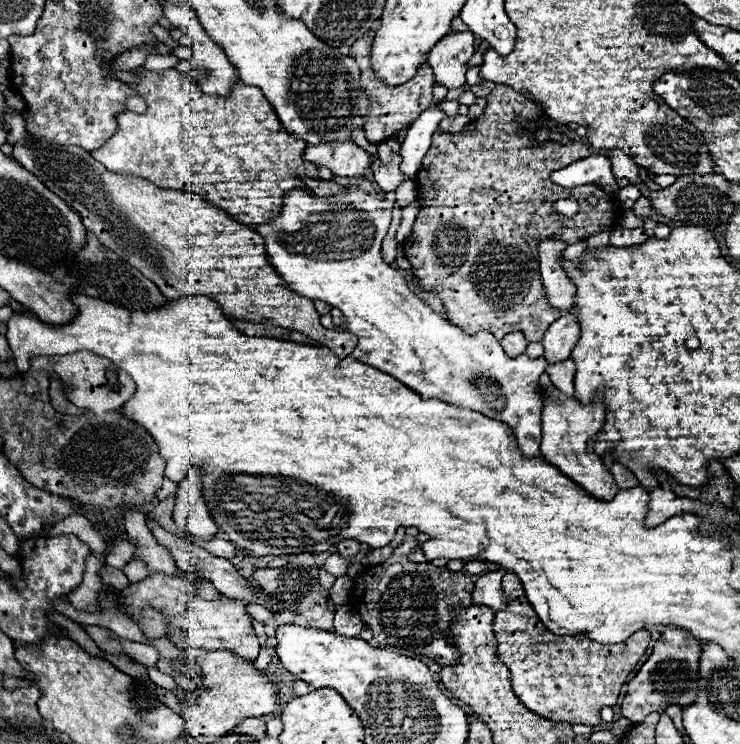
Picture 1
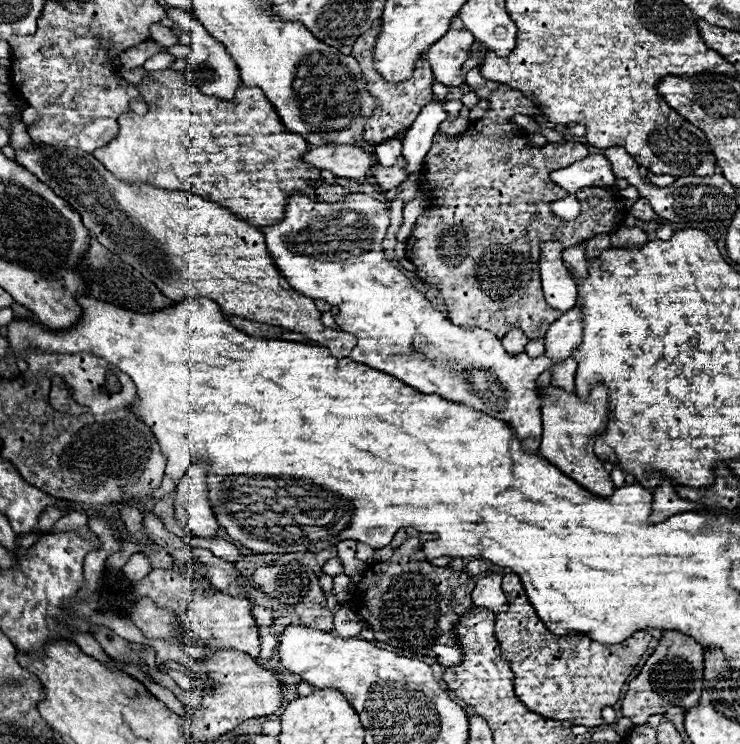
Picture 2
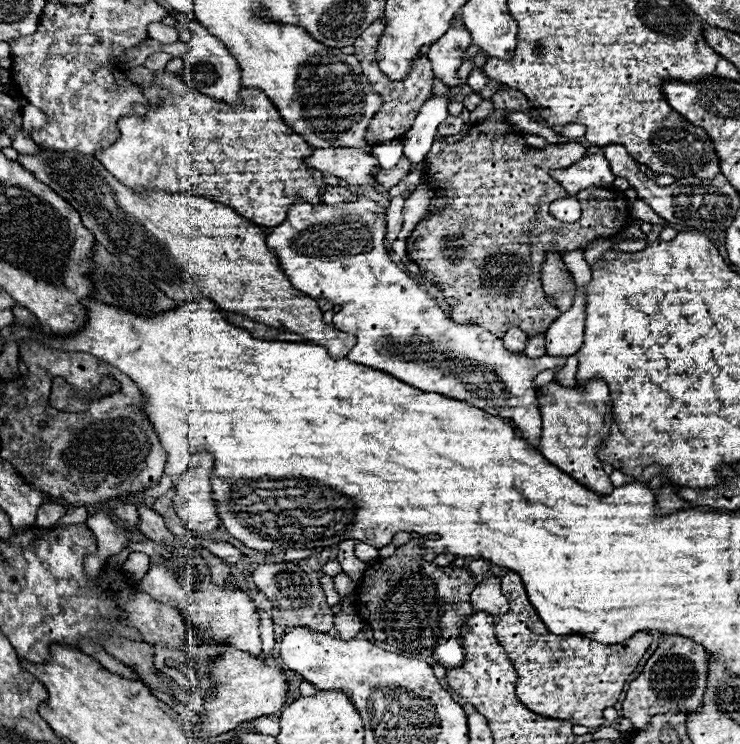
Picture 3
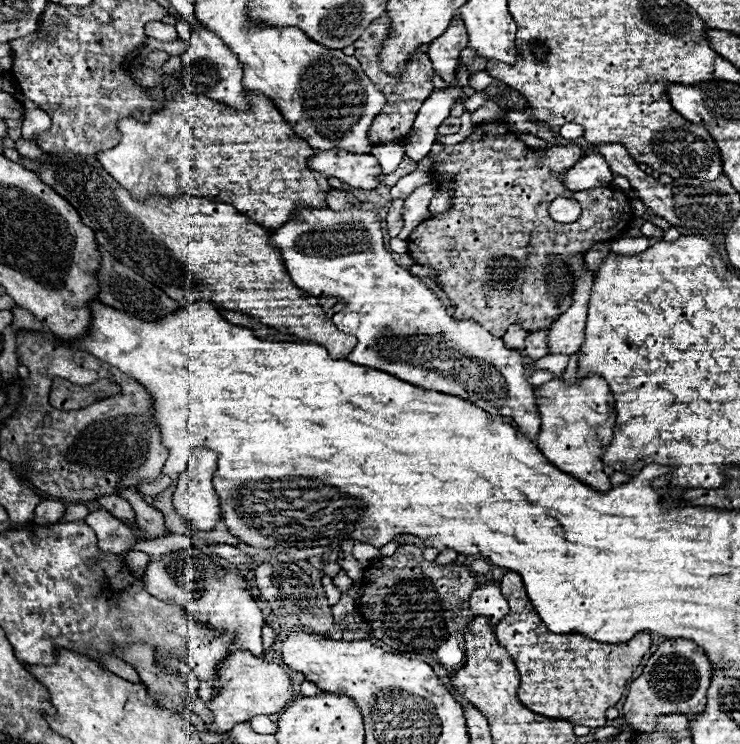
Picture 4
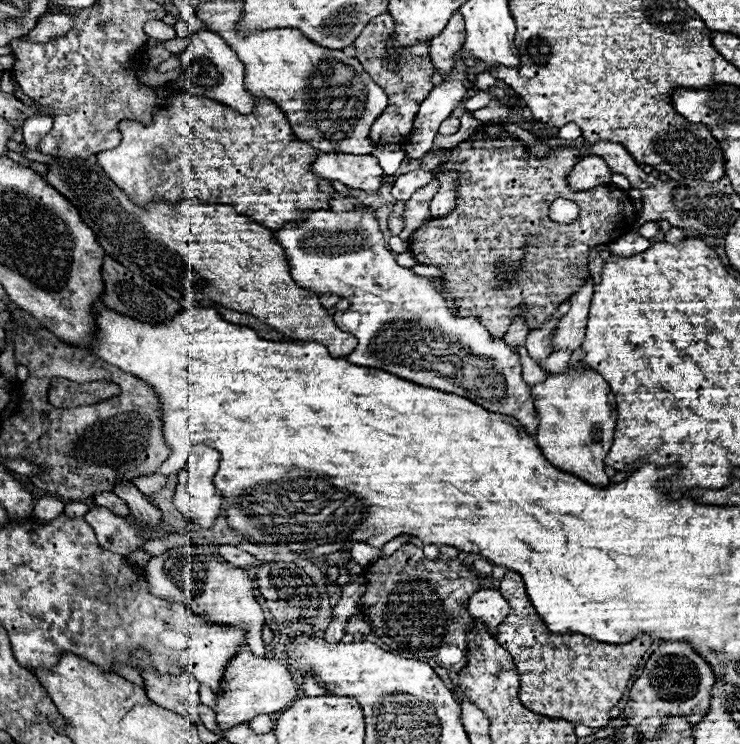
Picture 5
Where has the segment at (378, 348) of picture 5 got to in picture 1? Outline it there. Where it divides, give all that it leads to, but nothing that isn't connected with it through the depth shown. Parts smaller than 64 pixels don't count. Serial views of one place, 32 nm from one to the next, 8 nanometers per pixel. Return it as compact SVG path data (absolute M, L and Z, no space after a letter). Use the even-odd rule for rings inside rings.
M348 186L342 192L328 198L314 196L302 188L292 188L282 198L280 216L274 216L268 224L252 224L250 228L264 238L266 256L272 268L278 272L278 276L288 284L292 292L310 300L328 302L330 306L342 310L343 328L358 336L358 346L352 352L356 360L394 376L396 380L418 392L422 398L436 398L446 404L468 408L484 416L496 418L500 422L506 422L516 436L522 456L542 458L540 416L544 400L540 400L538 378L548 362L544 358L530 360L526 354L518 358L508 358L494 336L490 336L488 332L468 336L460 328L452 326L448 320L440 318L440 314L432 312L430 306L424 304L408 288L404 276L396 268L388 266L380 254L380 244L390 226L394 200L396 196L392 192L386 196L386 200L378 200L364 190L358 190L358 186ZM480 378L484 380L484 390L478 384Z

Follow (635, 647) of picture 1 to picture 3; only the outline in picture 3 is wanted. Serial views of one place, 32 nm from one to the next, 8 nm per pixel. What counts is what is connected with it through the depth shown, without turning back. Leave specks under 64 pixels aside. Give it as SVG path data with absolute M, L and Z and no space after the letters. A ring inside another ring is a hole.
M508 572L502 576L502 594L508 598L510 608L496 622L496 638L518 672L516 694L520 702L546 718L568 720L588 728L602 726L602 710L618 702L628 676L648 650L652 636L648 632L636 632L630 640L612 646L598 644L580 634L556 636L538 620L518 574Z

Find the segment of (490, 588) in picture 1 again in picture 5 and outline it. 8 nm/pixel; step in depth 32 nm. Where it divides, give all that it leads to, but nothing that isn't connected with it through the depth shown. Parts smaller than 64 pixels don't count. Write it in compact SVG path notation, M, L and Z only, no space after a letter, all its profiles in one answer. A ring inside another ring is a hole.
M480 588L468 600L468 612L474 620L484 620L486 628L496 634L498 624L510 614L510 608L498 588Z

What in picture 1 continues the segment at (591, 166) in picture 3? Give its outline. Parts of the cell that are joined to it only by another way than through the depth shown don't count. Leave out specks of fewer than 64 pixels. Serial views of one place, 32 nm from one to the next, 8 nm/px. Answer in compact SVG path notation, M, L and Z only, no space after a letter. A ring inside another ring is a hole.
M600 154L582 158L554 174L556 174L554 182L564 188L576 188L582 184L596 184L596 186L616 184L616 178L612 176L612 170L610 170L610 160Z

